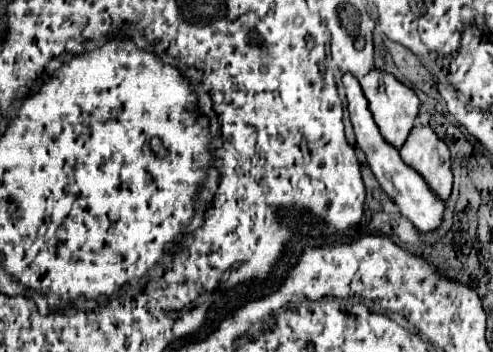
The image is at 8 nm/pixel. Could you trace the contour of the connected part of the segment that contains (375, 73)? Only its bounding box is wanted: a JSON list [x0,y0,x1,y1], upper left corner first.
[359,68,419,148]

